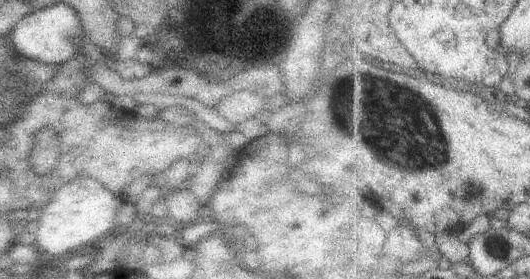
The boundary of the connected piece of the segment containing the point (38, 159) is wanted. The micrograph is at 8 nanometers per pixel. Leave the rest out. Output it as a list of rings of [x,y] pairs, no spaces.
[[[45,126],[41,133],[33,139],[33,151],[31,151],[31,165],[37,175],[49,173],[59,159],[59,145],[57,143],[57,133],[51,126]]]

